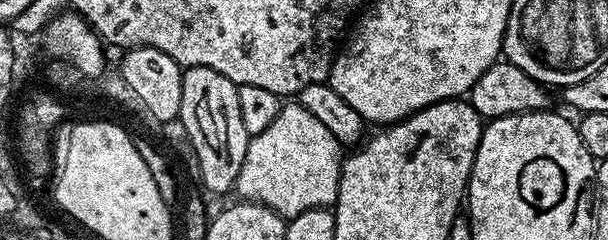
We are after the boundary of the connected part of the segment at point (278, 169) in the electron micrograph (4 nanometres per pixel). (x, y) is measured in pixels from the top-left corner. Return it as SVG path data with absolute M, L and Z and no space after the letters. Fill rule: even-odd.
M299 102L281 106L278 117L262 133L251 136L246 149L246 161L236 178L235 194L241 200L261 203L278 214L291 217L315 207L331 208L338 197L342 145L314 117L306 113Z

